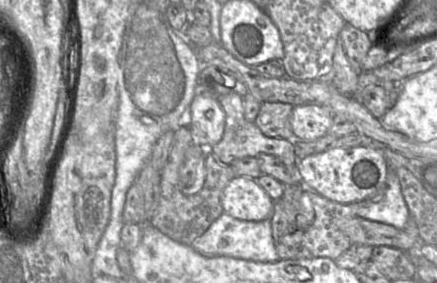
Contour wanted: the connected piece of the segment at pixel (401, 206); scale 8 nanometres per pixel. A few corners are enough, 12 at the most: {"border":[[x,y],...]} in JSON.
{"border":[[389,168],[383,193],[357,215],[404,230],[409,210]]}

